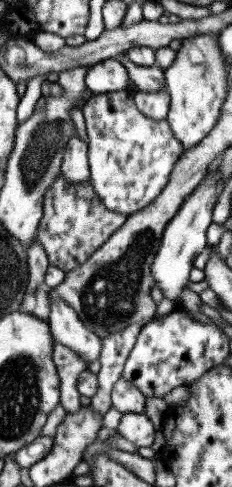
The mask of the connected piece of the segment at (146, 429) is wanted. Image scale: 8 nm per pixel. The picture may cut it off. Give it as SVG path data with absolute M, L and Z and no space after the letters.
M135 412L121 414L115 430L136 448L149 447L155 433L153 424L147 416Z

